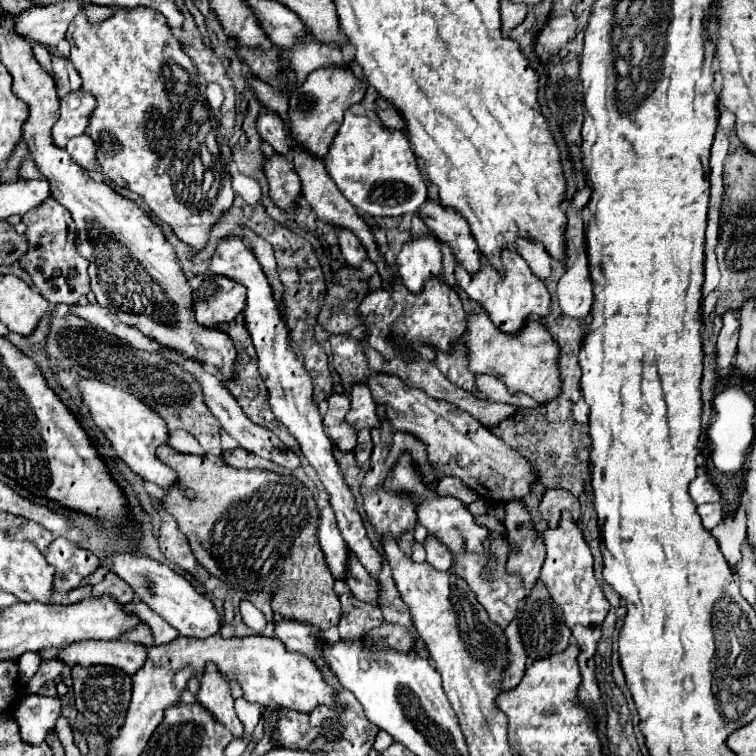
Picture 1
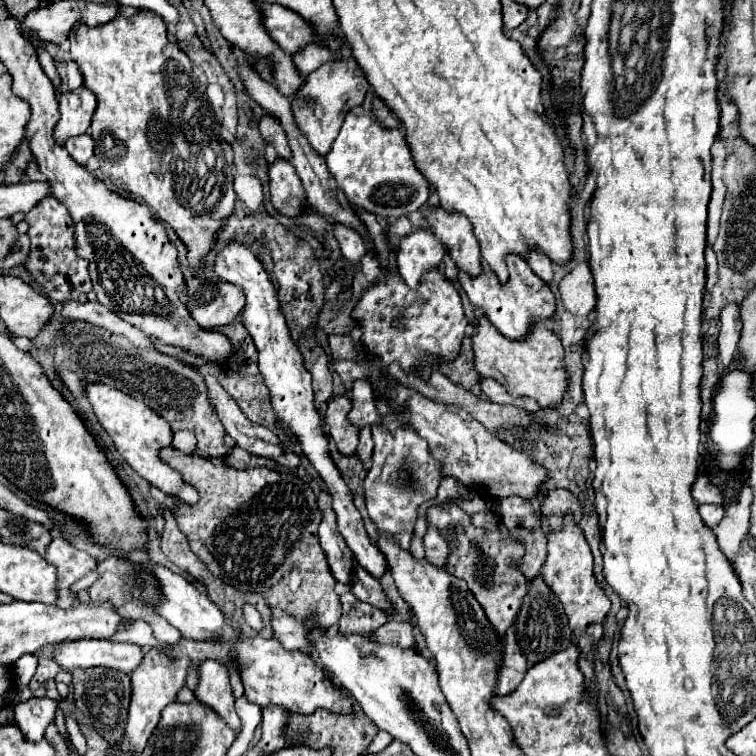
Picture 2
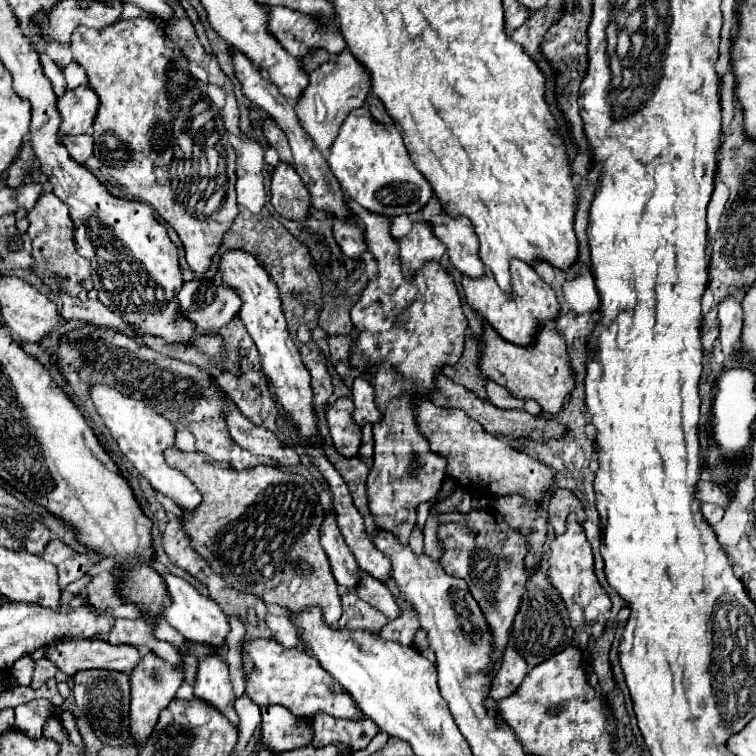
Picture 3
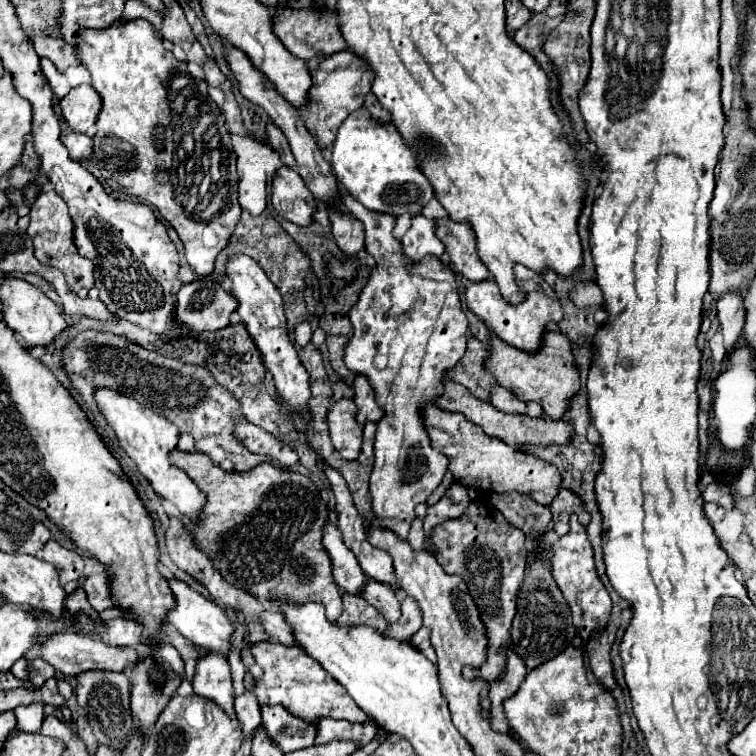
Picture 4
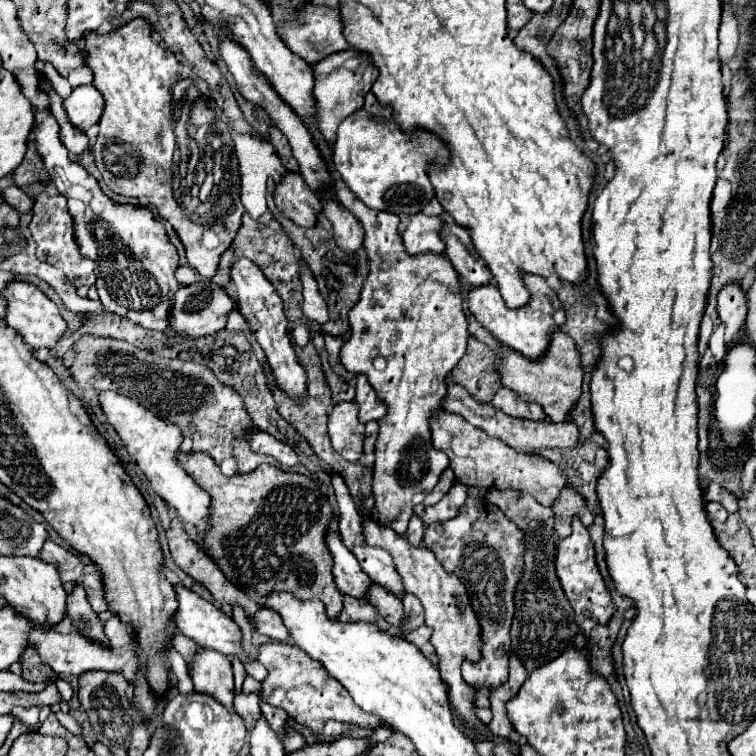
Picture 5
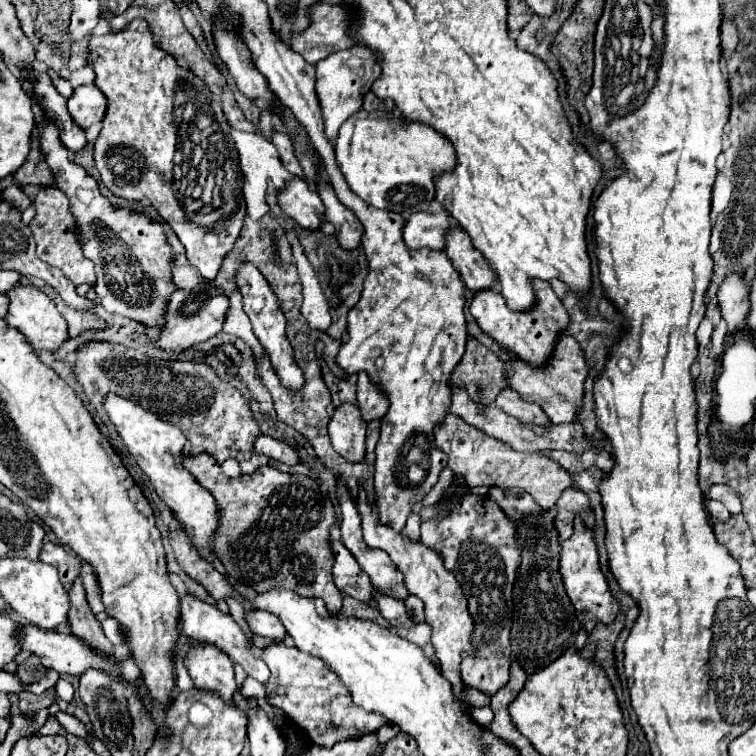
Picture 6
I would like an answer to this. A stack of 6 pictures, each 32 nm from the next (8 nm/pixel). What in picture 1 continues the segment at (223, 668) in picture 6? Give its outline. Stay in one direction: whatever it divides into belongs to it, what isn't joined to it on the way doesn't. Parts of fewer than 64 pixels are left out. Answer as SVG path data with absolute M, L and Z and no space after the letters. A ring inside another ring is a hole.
M214 664L206 666L206 674L200 680L200 692L196 700L212 714L212 718L232 732L232 738L242 738L244 728L234 710L234 698L230 696L230 686L216 672Z

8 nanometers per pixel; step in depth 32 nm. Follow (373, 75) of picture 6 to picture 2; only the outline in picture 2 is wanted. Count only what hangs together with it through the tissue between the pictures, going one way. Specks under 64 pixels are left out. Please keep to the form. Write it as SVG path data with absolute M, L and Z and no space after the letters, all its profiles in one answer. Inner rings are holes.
M352 58L336 60L336 64L324 64L316 72L308 74L304 86L298 88L292 98L292 114L300 134L310 142L312 150L316 150L320 156L328 154L346 112L352 106L362 104L368 88L368 80L364 78L364 74L358 72L358 64Z

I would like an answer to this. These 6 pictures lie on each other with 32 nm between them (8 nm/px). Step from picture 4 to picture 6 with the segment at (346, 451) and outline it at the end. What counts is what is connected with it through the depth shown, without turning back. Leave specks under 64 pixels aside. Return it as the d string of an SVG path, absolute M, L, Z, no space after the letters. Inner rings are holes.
M340 404L328 424L328 434L334 450L348 462L360 462L364 456L366 424L360 418L356 404Z

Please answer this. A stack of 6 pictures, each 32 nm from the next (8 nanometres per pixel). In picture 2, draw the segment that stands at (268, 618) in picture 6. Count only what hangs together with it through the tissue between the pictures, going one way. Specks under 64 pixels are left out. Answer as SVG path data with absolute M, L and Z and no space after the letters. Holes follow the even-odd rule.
M282 614L280 618L272 618L272 630L274 630L274 638L278 638L284 648L312 656L312 644L308 644L308 636L304 636L308 628L304 628L300 620Z

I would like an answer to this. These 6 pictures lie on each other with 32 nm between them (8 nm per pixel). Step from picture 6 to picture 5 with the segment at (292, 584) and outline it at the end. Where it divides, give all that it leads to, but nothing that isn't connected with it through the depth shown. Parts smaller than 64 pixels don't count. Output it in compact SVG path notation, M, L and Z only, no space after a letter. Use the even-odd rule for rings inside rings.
M176 454L176 462L190 472L200 488L210 494L210 528L200 536L200 546L214 560L220 572L238 588L252 592L292 592L300 600L322 600L328 616L338 618L342 610L342 594L332 578L332 556L324 544L328 524L332 520L332 508L322 496L318 484L294 472L284 472L270 464L260 464L248 474L224 476L218 464L208 454Z

